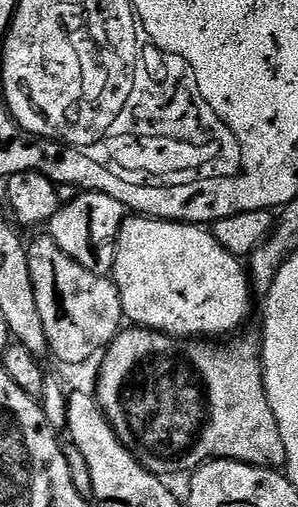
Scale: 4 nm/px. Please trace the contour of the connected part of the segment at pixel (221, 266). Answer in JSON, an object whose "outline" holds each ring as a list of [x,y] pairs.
{"outline":[[[129,217],[121,226],[117,238],[117,252],[111,278],[117,284],[121,309],[130,324],[147,331],[159,331],[174,339],[186,341],[213,341],[216,335],[232,336],[245,323],[249,315],[251,279],[243,266],[219,241],[212,230],[191,223],[174,223],[168,219]]]}

